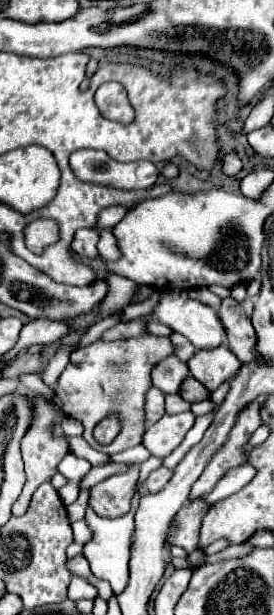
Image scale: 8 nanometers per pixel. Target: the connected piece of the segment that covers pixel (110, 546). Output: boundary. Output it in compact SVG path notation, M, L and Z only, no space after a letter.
M146 460L141 464L140 468L140 482L138 490L132 499L132 506L130 514L122 516L122 518L100 518L96 516L96 512L92 512L91 506L88 504L86 508L85 520L88 522L88 526L92 528L94 532L94 538L84 546L84 556L88 558L90 562L90 568L92 568L92 574L98 576L100 580L106 580L114 594L118 596L126 584L128 584L128 560L130 560L130 538L132 538L132 532L135 529L134 516L139 506L139 499L145 495L141 483L148 477L150 471L155 468L155 461L152 466L152 460Z

